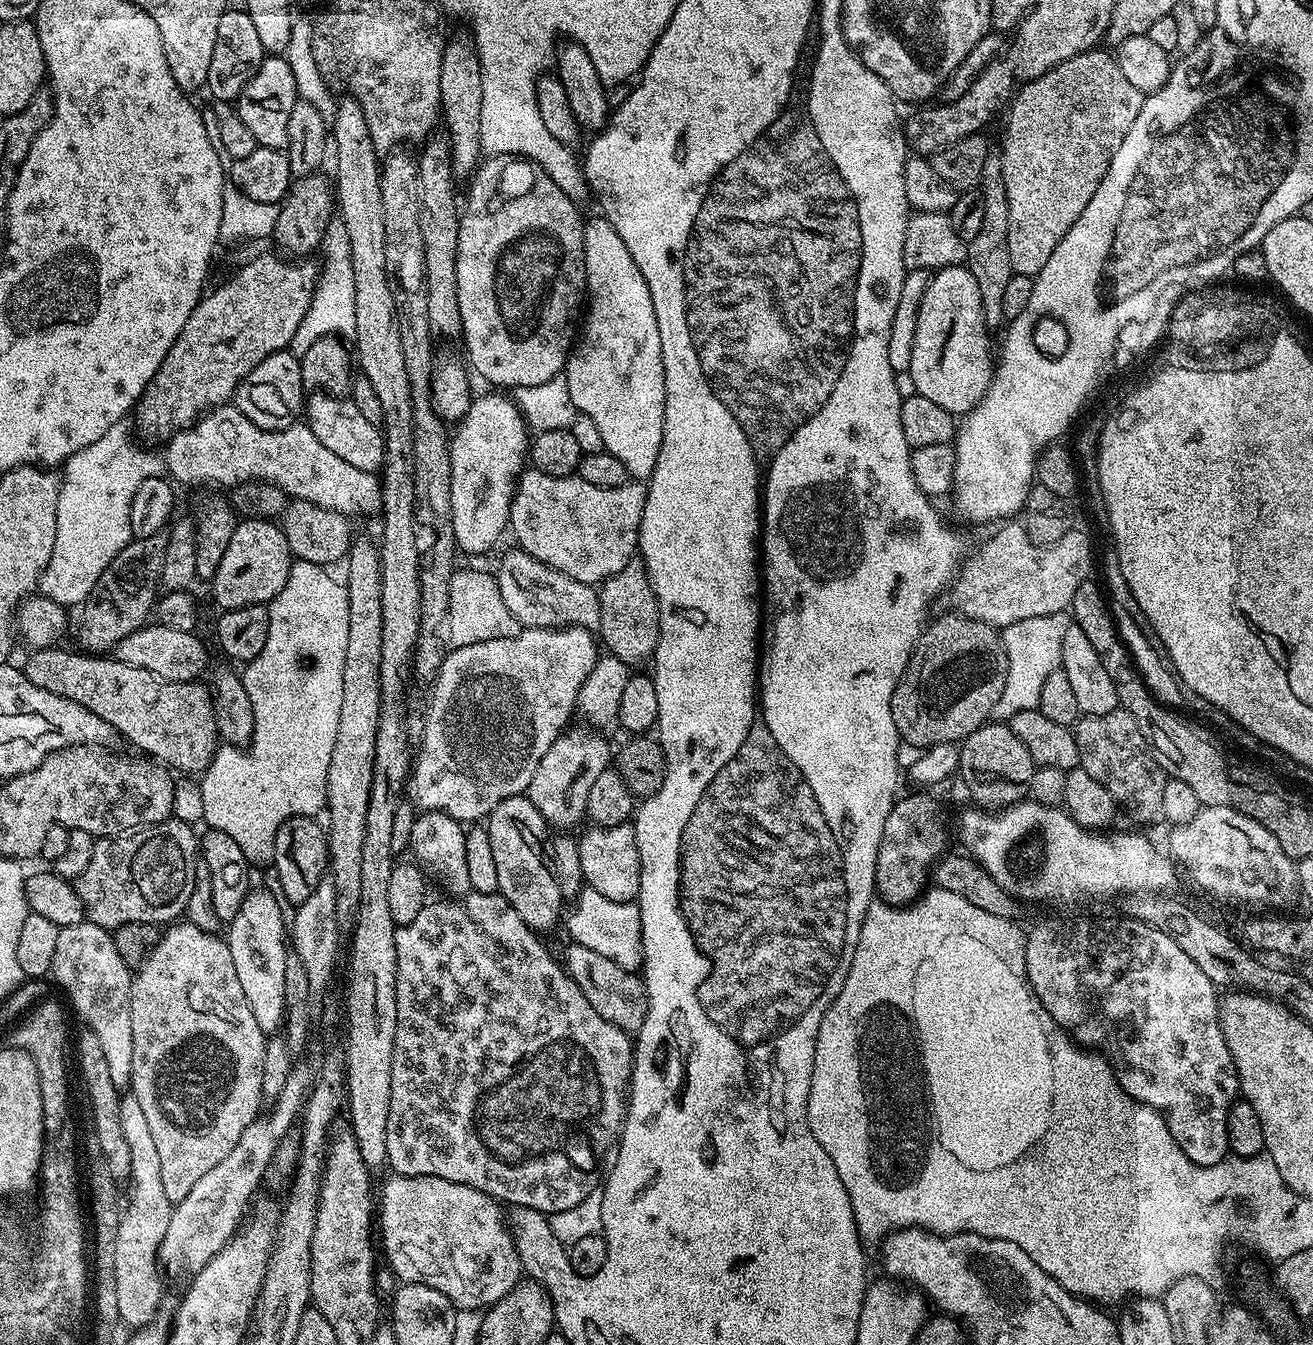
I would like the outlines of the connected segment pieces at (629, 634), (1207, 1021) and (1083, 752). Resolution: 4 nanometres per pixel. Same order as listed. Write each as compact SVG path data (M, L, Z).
M633 558L598 588L600 594L600 626L598 640L606 647L607 655L629 666L644 664L653 659L660 637L660 611L644 561Z
M1123 918L1124 920L1044 920L1036 924L1032 929L1027 929L1024 937L1024 957L1026 966L1024 972L1028 975L1028 985L1032 992L1042 1002L1042 1006L1048 1011L1048 1016L1058 1022L1081 1048L1100 1053L1116 1071L1118 1082L1136 1100L1148 1104L1151 1108L1157 1108L1164 1115L1166 1126L1170 1134L1174 1134L1174 1142L1186 1155L1202 1166L1217 1164L1219 1160L1229 1155L1228 1139L1226 1138L1226 1118L1228 1111L1232 1109L1238 1097L1241 1095L1240 1079L1234 1066L1234 1058L1226 1046L1226 1038L1222 1034L1220 1025L1220 1003L1218 1001L1218 989L1215 984L1202 974L1201 968L1193 962L1190 954L1185 954L1171 938L1166 938L1162 930L1154 930L1154 926L1146 926L1141 920Z
M1117 706L1110 714L1097 716L1081 715L1074 725L1080 767L1090 774L1106 790L1113 800L1124 808L1140 824L1156 824L1164 820L1162 790L1166 774L1160 768L1160 761L1151 744L1138 730L1138 722L1124 708Z

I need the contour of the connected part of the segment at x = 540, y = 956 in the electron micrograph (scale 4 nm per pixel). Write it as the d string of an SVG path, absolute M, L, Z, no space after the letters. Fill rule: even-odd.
M471 891L463 898L452 898L444 903L448 904L425 904L414 922L396 929L398 1026L394 1030L394 1062L390 1066L390 1116L386 1118L387 1167L392 1168L391 1171L397 1176L433 1176L465 1184L508 1206L533 1208L545 1214L570 1210L596 1190L602 1180L601 1169L598 1164L596 1169L594 1161L572 1160L576 1152L585 1148L593 1152L596 1158L603 1157L607 1148L614 1144L622 1127L626 1111L626 1089L632 1079L633 1039L622 1029L606 1022L606 1018L602 1018L602 1014L598 1014L590 1002L586 1002L586 994L578 990L578 986L564 971L561 961L557 957L555 960L548 953L547 946L540 941L543 939L528 928L522 918L518 918L518 910L514 910L514 906L510 906L504 896L496 892ZM466 954L472 956L474 966L482 966L482 972L476 970L470 978L462 978L466 976Z

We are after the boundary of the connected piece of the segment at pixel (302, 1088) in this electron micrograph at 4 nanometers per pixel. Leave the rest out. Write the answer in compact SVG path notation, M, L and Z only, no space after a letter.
M304 1062L293 1063L290 1078L286 1078L286 1086L282 1086L282 1094L271 1101L269 1108L272 1109L269 1112L267 1109L254 1122L250 1122L242 1138L238 1138L234 1150L230 1150L230 1154L226 1154L218 1166L202 1174L202 1178L198 1178L198 1183L190 1189L190 1194L174 1205L158 1257L159 1267L165 1273L168 1271L172 1276L180 1276L183 1272L200 1272L202 1266L206 1266L206 1262L210 1262L210 1258L214 1258L214 1254L226 1246L228 1239L240 1227L246 1216L244 1207L251 1202L256 1187L264 1178L264 1171L273 1163L276 1147L289 1135L288 1130L295 1118L297 1121L310 1090L310 1072L308 1076L307 1066L300 1063Z

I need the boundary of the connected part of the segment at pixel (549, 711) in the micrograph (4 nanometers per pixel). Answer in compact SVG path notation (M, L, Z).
M524 628L510 638L452 648L430 686L432 701L428 716L423 717L424 733L418 737L420 753L415 753L410 771L411 803L420 812L444 812L461 822L480 822L498 802L527 793L542 754L569 727L568 719L577 711L579 691L598 659L596 648L597 637L586 628Z

